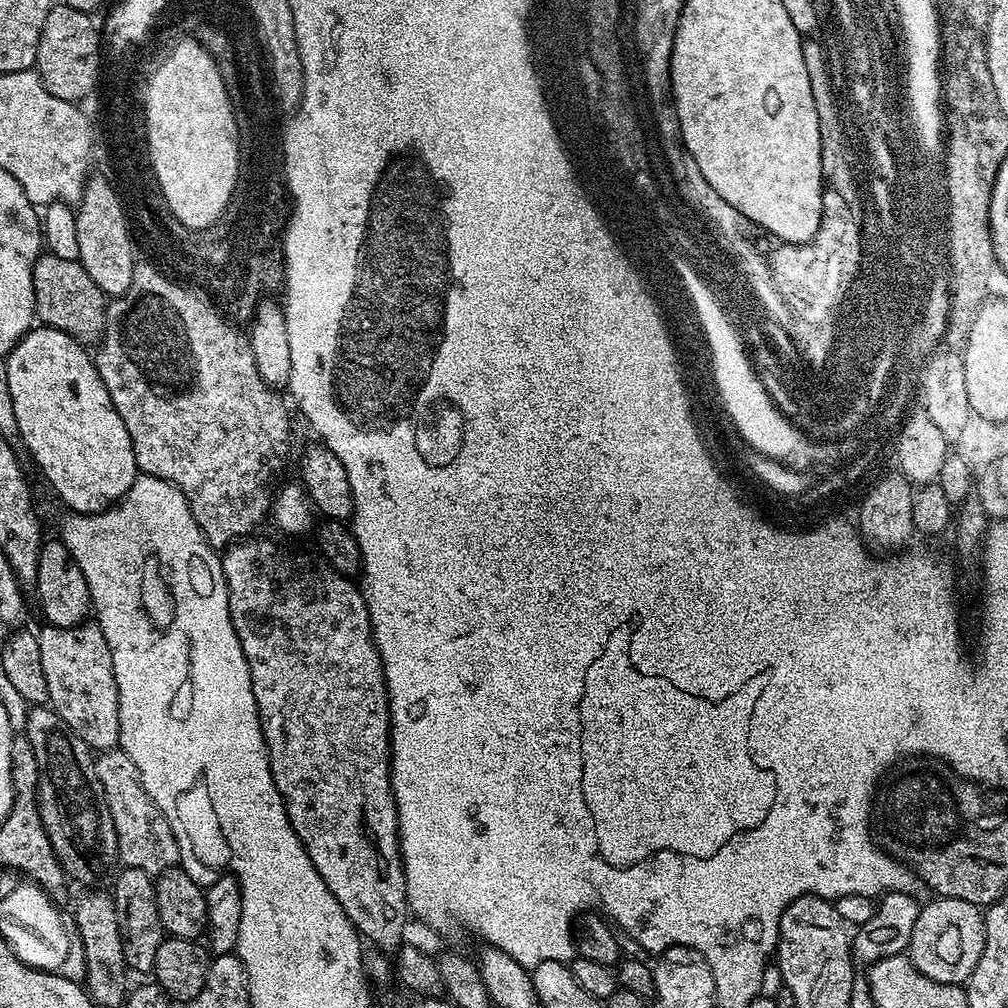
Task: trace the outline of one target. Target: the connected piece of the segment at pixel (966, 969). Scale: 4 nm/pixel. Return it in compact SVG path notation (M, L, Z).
M953 896L932 898L914 922L906 955L917 970L934 982L963 985L972 976L984 949L984 912L981 905L962 902Z

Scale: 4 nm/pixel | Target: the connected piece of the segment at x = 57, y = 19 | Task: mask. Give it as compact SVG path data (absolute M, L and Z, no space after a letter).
M62 2L53 3L46 15L34 68L40 73L41 84L50 94L54 94L54 98L84 102L80 100L87 101L93 95L91 92L95 90L96 79L100 76L102 36L92 19L89 13L74 10Z

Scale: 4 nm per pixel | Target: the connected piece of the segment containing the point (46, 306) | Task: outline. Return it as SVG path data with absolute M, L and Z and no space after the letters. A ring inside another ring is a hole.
M51 254L41 255L32 271L36 314L41 325L70 334L85 346L99 345L104 335L104 320L108 317L106 294L86 274L79 260L67 260Z

